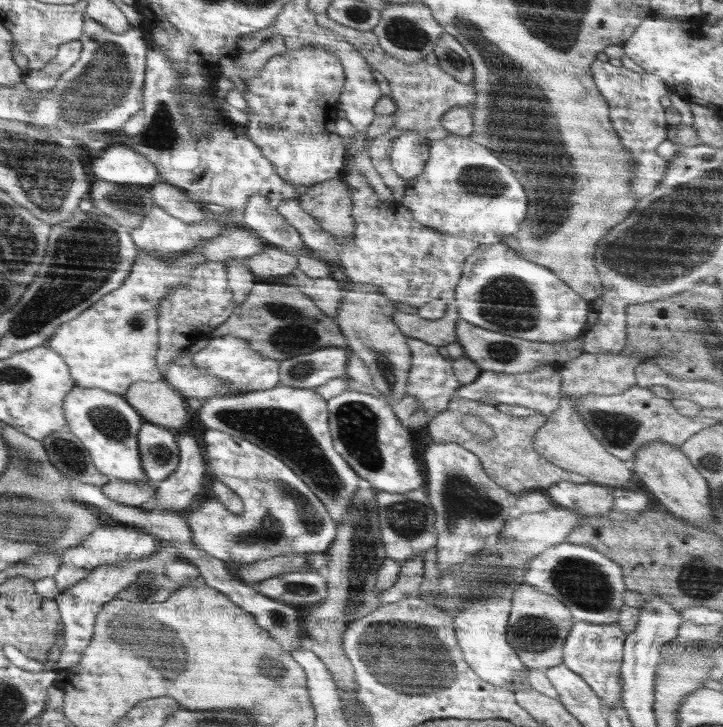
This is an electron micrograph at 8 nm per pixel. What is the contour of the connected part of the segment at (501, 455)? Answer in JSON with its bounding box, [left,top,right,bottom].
[426,410,590,495]

